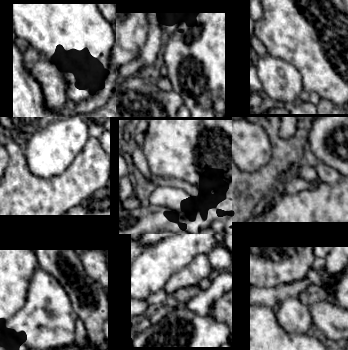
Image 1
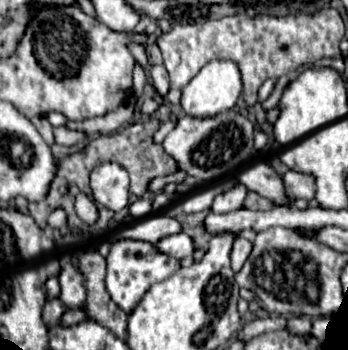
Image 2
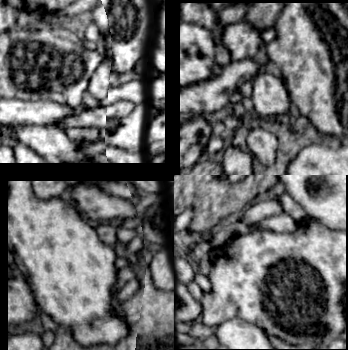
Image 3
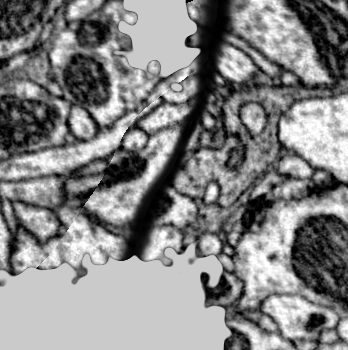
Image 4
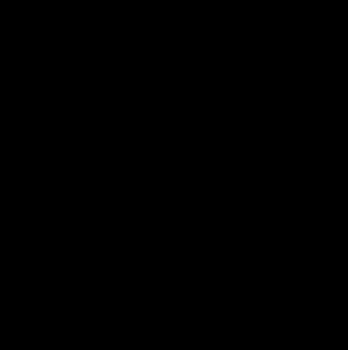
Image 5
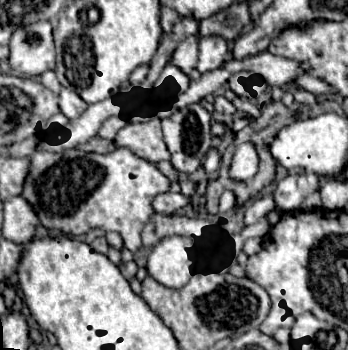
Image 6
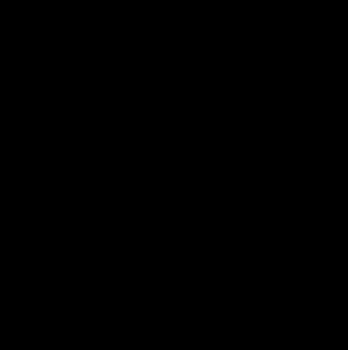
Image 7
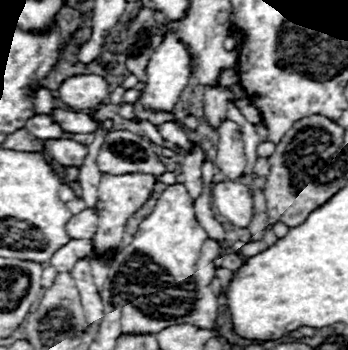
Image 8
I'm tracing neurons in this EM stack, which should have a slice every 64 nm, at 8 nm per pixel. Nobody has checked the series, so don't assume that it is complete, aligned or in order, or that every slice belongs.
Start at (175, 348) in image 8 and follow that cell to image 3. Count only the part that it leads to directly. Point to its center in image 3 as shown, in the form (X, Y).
(47, 186)

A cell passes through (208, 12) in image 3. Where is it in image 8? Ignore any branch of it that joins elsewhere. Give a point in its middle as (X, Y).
(22, 139)

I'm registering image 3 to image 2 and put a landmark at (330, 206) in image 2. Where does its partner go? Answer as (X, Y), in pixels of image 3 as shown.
(4, 141)

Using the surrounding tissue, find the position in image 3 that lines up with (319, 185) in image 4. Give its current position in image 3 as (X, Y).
(302, 227)

